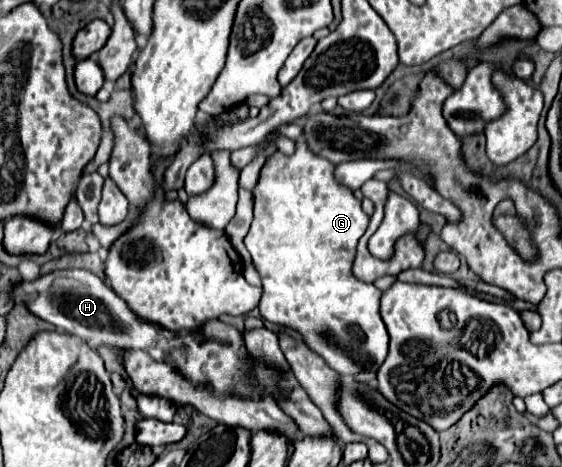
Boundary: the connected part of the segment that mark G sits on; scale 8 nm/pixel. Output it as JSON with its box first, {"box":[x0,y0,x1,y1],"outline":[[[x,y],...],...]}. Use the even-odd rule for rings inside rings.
{"box":[245,140,389,376],"outline":[[[303,140],[293,156],[273,154],[253,190],[255,218],[245,246],[263,282],[261,316],[301,332],[305,344],[333,370],[353,376],[363,370],[377,372],[387,358],[389,336],[379,316],[381,290],[359,282],[351,272],[355,246],[369,216],[353,192],[337,184],[333,168],[335,164],[315,156]]]}

